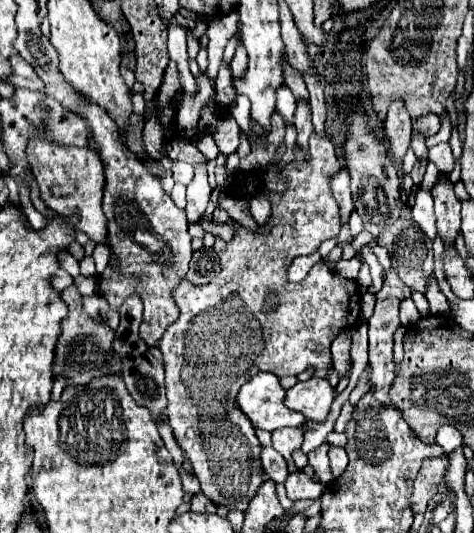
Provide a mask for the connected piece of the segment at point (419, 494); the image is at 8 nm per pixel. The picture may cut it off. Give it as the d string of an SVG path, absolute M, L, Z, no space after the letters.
M446 455L432 457L432 459L426 459L422 463L418 477L414 479L414 491L410 495L410 507L412 507L414 515L426 511L426 503L436 493L436 487L444 475L446 465L448 465Z

